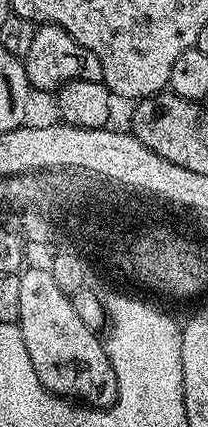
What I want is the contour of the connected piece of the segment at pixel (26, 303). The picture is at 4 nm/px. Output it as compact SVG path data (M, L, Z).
M33 266L18 276L20 282L20 314L18 329L22 332L28 358L36 370L36 378L50 392L73 398L92 408L109 408L118 402L118 374L115 361L99 333L84 326L76 314L71 297L52 278L49 267Z

